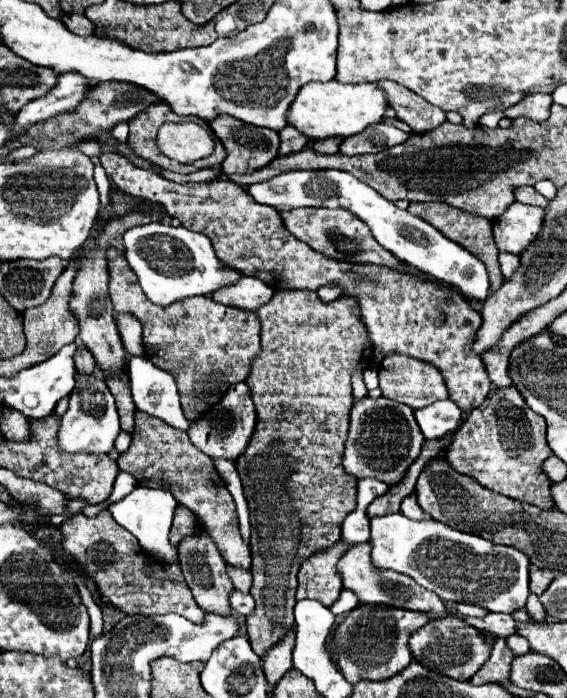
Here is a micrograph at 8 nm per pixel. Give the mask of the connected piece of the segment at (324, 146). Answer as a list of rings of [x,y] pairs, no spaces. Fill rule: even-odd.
[[[323,138],[323,142],[313,142],[311,148],[319,154],[335,154],[335,152],[339,152],[339,144],[343,140],[345,138]]]

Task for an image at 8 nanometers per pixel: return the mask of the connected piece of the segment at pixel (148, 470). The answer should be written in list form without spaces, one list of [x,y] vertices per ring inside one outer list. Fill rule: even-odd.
[[[137,410],[133,442],[127,448],[127,452],[119,456],[117,464],[119,470],[129,472],[137,480],[137,486],[169,490],[181,506],[189,508],[201,520],[209,536],[215,540],[227,564],[239,568],[251,566],[249,546],[243,542],[237,526],[235,502],[229,490],[225,488],[223,480],[219,478],[213,460],[207,458],[207,454],[203,454],[201,450],[195,450],[195,446],[191,446],[191,440],[183,430],[171,428],[163,420]]]

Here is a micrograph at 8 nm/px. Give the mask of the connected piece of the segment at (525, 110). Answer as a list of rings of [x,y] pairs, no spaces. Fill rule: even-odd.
[[[531,94],[527,96],[523,102],[507,108],[503,114],[505,118],[513,120],[519,116],[527,116],[533,118],[535,122],[543,122],[549,116],[549,106],[551,106],[551,96],[549,94]]]

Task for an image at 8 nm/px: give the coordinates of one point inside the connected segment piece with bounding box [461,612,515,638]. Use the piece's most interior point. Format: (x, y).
(502, 625)

